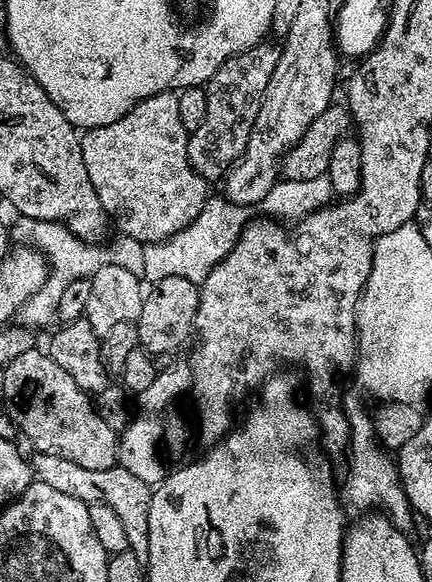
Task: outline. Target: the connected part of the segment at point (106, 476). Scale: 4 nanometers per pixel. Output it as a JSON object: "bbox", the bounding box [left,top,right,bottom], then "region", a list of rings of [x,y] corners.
{"bbox":[32,451,151,564],"region":[[[44,451],[35,454],[35,459],[32,459],[32,475],[37,482],[49,485],[52,489],[57,489],[58,492],[66,494],[68,497],[76,497],[86,504],[103,503],[116,513],[116,517],[120,519],[120,524],[123,525],[124,531],[128,537],[129,551],[142,564],[148,561],[148,505],[150,504],[151,488],[144,481],[140,481],[138,477],[128,473],[128,469],[124,469],[120,465],[109,467],[108,469],[84,469],[84,465],[76,465],[76,461],[68,461],[59,455],[53,455],[51,451]]]}

